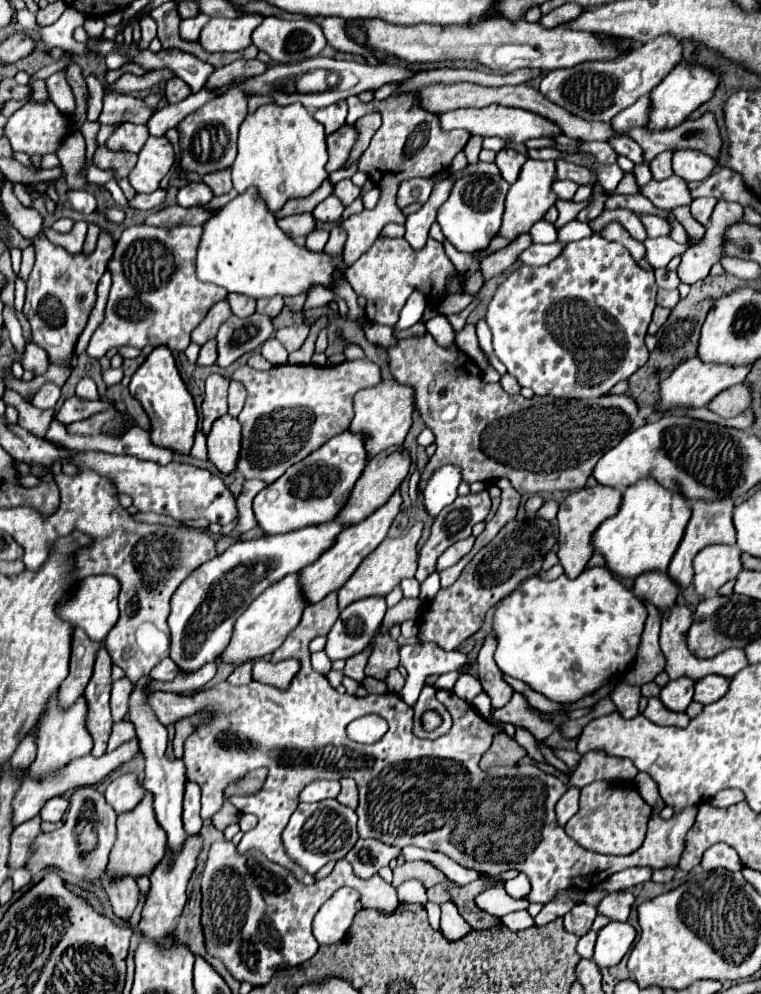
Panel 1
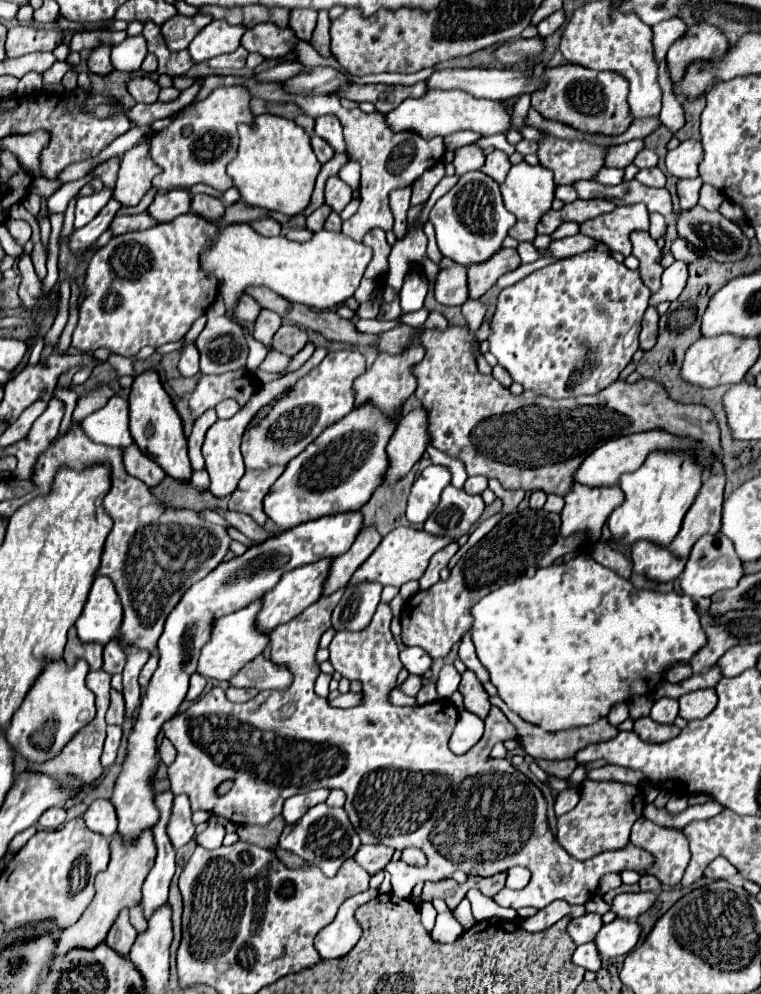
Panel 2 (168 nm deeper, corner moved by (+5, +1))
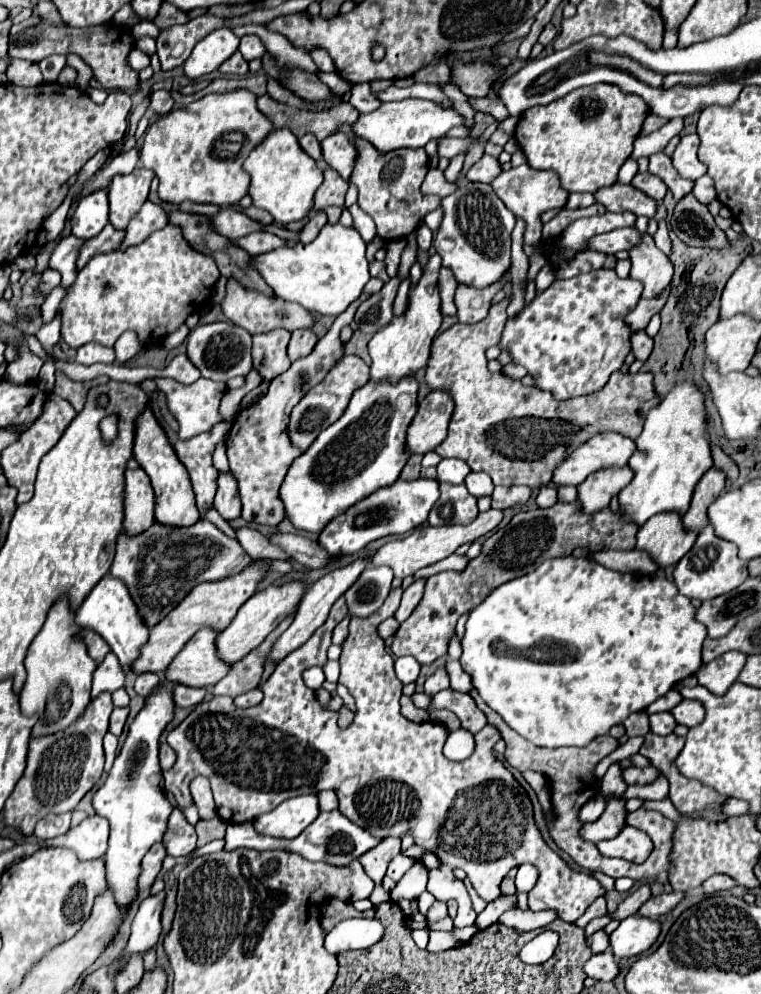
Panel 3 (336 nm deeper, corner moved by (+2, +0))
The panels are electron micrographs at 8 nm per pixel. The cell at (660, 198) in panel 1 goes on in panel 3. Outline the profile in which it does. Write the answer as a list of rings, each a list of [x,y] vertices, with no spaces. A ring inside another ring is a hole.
[[[611,185],[603,187],[595,193],[597,203],[605,205],[607,211],[633,211],[635,215],[645,215],[645,217],[655,217],[657,211],[657,201],[651,199],[649,195],[643,195],[639,189],[633,185]]]

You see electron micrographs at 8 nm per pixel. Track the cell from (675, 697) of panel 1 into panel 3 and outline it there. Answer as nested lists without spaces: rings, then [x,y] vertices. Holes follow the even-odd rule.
[[[667,711],[653,713],[649,717],[649,721],[651,721],[651,731],[657,733],[657,735],[669,735],[669,733],[673,733],[673,729],[677,725],[675,723],[675,717],[671,713],[667,713]]]

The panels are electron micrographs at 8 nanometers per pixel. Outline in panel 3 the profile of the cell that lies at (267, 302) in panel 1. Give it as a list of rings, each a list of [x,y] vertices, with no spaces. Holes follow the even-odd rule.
[[[273,329],[271,333],[253,335],[253,367],[263,375],[263,381],[275,379],[289,365],[289,357],[285,353],[289,343],[287,329]]]

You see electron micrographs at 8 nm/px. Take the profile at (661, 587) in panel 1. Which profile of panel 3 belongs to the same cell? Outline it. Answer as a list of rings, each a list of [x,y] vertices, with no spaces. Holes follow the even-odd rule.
[[[659,513],[637,531],[637,549],[651,555],[659,567],[675,567],[693,547],[695,531],[685,531],[675,513]]]

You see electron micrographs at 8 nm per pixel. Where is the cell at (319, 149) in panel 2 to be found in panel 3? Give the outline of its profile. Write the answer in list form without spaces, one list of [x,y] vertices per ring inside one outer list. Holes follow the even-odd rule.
[[[305,135],[299,139],[299,145],[303,147],[303,151],[307,151],[315,161],[321,161],[323,151],[321,151],[321,143],[317,141],[315,135]]]

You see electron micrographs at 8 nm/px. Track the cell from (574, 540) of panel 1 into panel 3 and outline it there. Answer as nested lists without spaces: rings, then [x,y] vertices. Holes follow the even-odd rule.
[[[603,469],[587,477],[587,481],[577,485],[579,509],[587,515],[603,511],[609,507],[609,501],[619,495],[619,491],[631,481],[631,469]]]

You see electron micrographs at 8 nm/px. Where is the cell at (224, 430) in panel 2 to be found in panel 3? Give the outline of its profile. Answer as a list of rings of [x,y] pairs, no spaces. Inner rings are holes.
[[[231,471],[219,473],[217,479],[217,495],[215,495],[215,509],[221,513],[223,519],[235,519],[239,517],[239,509],[241,509],[241,497],[239,497],[239,489],[237,489],[237,479],[233,477]]]

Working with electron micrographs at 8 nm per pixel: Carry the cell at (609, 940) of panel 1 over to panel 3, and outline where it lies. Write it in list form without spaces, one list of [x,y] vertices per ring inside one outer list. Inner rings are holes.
[[[629,915],[609,935],[611,951],[617,959],[645,953],[655,943],[659,931],[661,931],[659,921],[639,917],[639,915]]]

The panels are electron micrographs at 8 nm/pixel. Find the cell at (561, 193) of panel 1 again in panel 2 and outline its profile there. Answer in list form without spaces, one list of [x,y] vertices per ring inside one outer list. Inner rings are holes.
[[[558,186],[556,188],[556,198],[560,198],[564,204],[568,204],[568,202],[574,202],[578,198],[578,194],[576,194],[574,186]]]

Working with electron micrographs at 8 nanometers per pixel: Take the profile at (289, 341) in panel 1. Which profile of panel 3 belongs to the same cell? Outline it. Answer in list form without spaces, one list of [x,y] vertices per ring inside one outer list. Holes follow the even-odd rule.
[[[297,329],[291,333],[291,341],[287,347],[287,355],[291,361],[297,361],[311,353],[317,343],[317,335],[311,329]]]

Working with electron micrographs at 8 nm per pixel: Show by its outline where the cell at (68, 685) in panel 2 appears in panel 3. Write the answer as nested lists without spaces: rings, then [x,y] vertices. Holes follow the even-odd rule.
[[[61,597],[53,605],[41,633],[33,639],[27,651],[27,681],[19,695],[19,705],[25,717],[39,715],[31,737],[43,737],[67,729],[85,713],[87,705],[91,703],[91,677],[97,669],[97,663],[87,655],[85,645],[75,639],[77,631],[79,627],[73,625],[73,613],[69,611],[67,599]]]

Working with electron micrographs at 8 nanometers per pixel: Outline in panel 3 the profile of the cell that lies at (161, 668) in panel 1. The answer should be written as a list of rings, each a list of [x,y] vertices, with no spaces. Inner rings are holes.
[[[151,671],[149,673],[139,673],[137,679],[135,679],[135,691],[139,695],[147,697],[159,685],[159,681],[161,681],[161,675],[159,673],[151,673]]]

